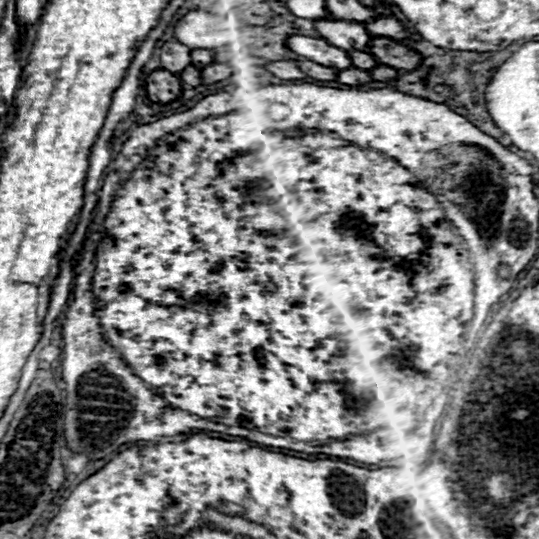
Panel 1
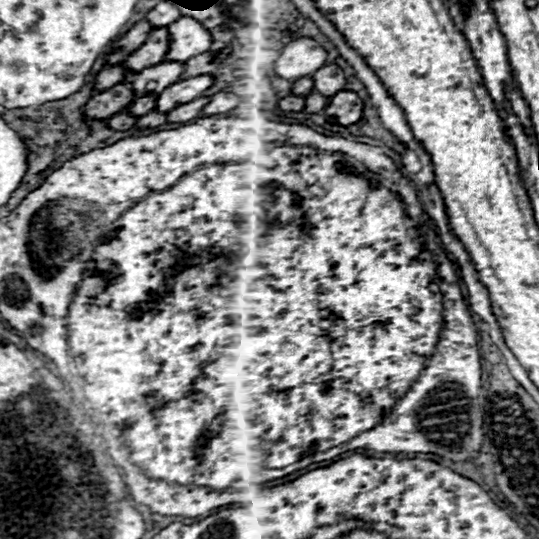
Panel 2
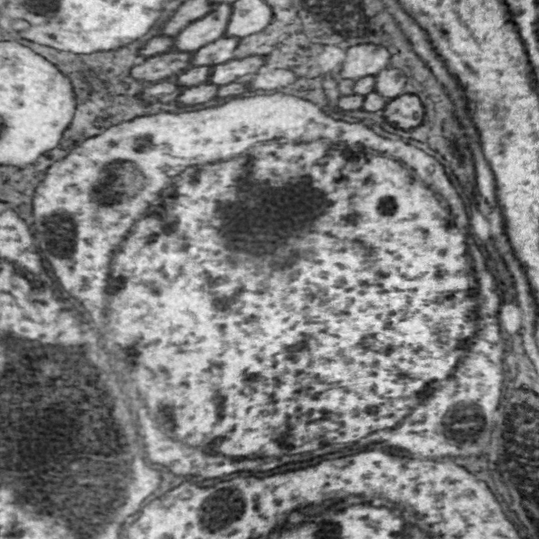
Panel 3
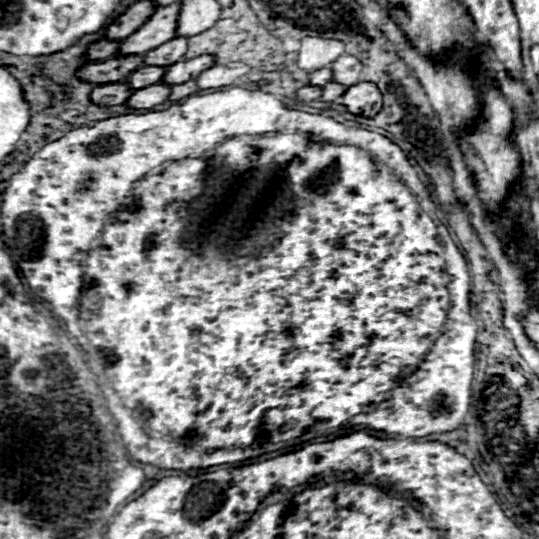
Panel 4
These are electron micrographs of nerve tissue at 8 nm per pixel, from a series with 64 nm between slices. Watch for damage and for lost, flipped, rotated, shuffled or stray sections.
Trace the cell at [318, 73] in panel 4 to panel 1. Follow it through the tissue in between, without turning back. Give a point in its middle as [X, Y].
[200, 57]

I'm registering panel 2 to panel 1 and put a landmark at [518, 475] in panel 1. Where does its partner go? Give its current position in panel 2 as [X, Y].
[47, 532]

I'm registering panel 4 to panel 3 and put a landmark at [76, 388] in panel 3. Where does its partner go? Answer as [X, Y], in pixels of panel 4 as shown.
[53, 391]

